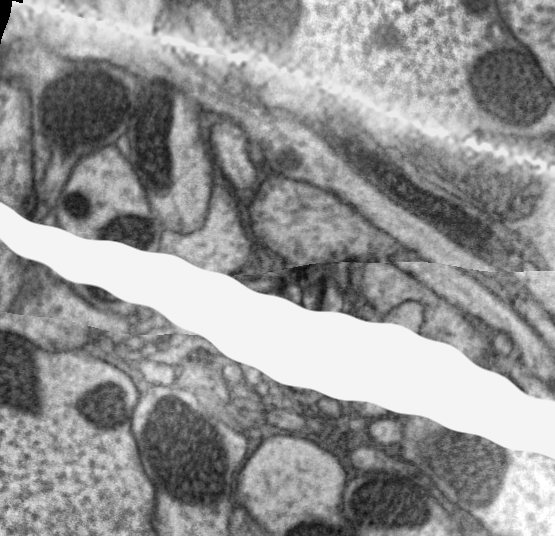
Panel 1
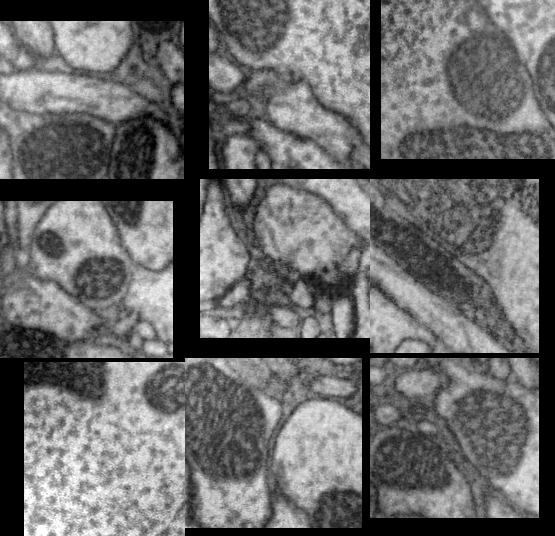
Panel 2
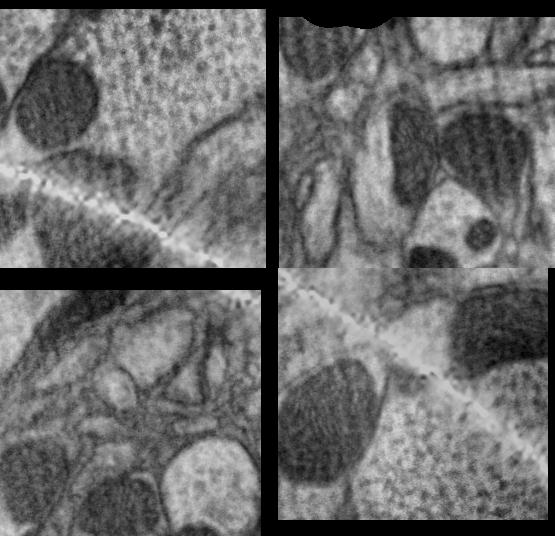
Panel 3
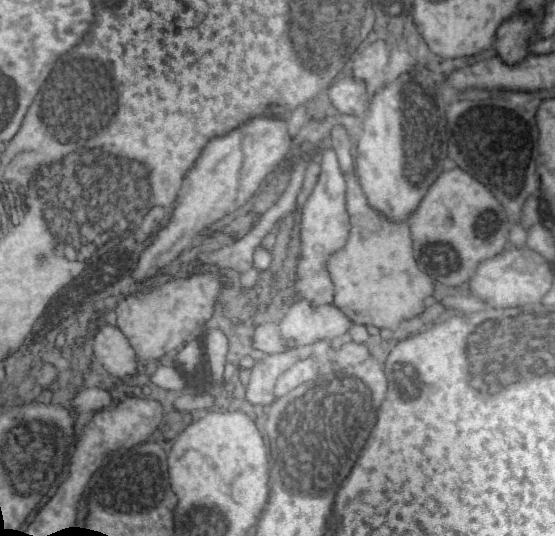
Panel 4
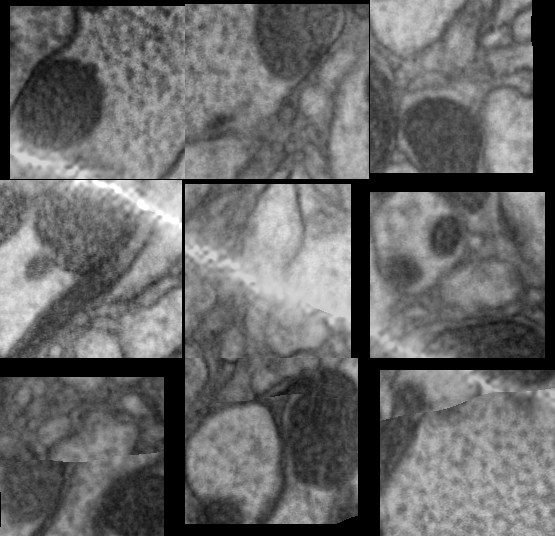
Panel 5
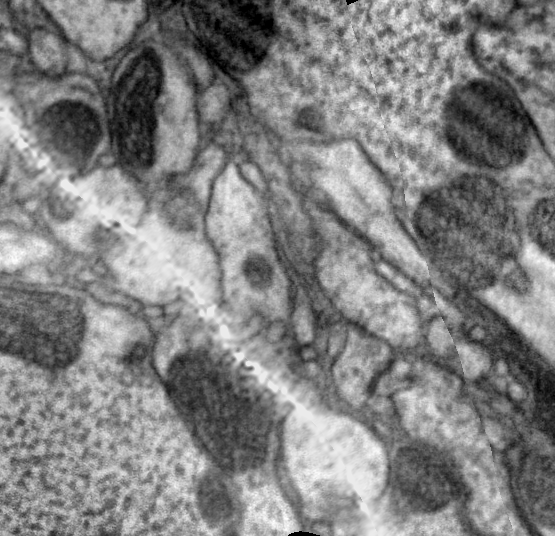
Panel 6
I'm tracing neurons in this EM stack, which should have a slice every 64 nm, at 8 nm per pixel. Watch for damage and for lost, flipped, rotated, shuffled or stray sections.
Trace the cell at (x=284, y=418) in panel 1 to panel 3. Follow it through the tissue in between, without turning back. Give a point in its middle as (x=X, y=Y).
(x=201, y=425)

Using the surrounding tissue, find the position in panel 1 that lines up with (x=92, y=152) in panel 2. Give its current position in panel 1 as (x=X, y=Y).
(x=112, y=107)

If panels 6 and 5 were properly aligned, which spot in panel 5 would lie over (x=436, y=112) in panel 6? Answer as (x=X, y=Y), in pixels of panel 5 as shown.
(x=111, y=91)

